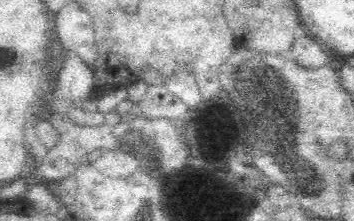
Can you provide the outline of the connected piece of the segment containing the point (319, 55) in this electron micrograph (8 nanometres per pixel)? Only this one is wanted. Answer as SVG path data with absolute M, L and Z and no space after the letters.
M302 28L296 30L289 54L293 54L293 60L306 69L316 69L335 60L330 51Z

